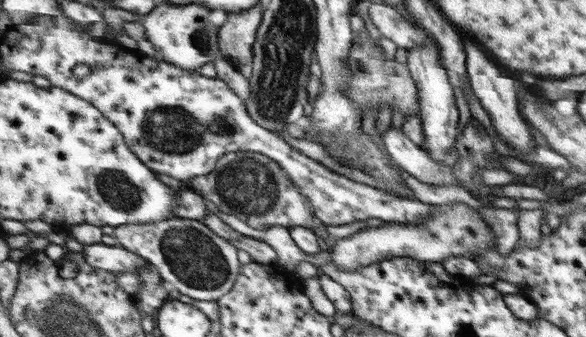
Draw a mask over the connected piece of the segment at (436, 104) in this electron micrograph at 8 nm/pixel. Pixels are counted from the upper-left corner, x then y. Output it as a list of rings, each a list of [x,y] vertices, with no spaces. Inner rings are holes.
[[[428,42],[408,51],[410,53],[407,61],[408,69],[411,69],[412,77],[416,80],[421,99],[420,119],[423,121],[423,130],[426,134],[426,143],[422,148],[436,161],[448,164],[450,157],[448,151],[455,145],[454,139],[460,123],[460,109],[456,103],[455,88],[450,85],[451,73],[440,65],[441,48],[436,42]]]

